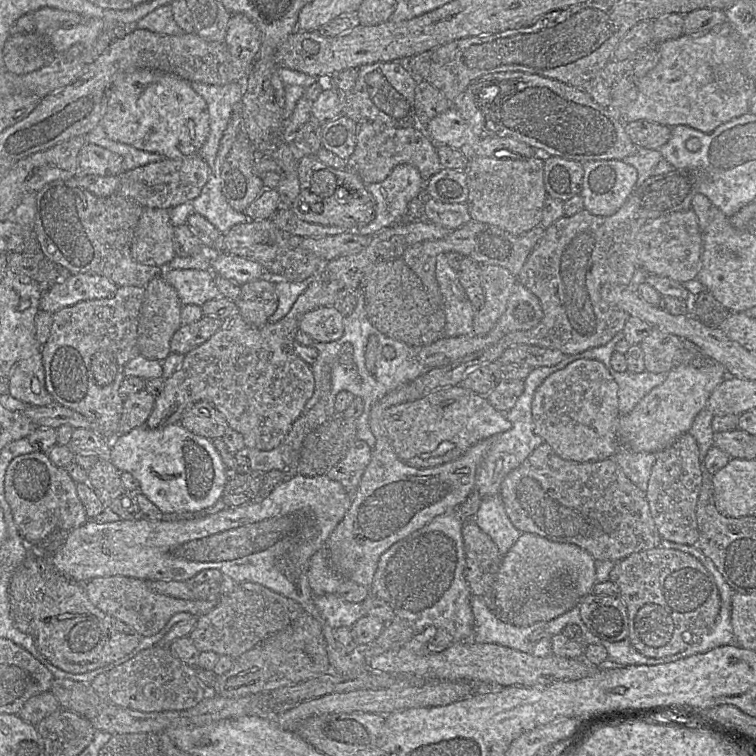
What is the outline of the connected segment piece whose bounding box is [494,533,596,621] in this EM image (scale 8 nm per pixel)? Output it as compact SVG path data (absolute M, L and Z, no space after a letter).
M522 533L510 550L502 557L495 582L496 603L501 609L503 621L519 610L526 599L539 588L537 577L540 574L568 575L581 598L592 593L595 585L596 561L584 549L575 544L549 541L532 533Z

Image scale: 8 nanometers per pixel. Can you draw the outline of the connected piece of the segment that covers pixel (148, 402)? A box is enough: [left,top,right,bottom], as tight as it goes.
[119,389,156,434]

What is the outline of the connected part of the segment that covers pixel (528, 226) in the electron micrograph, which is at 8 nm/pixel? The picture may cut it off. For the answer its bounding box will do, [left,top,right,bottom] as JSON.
[464,156,547,235]

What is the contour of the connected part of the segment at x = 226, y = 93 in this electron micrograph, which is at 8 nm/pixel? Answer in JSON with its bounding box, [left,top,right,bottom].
[190,79,246,171]

